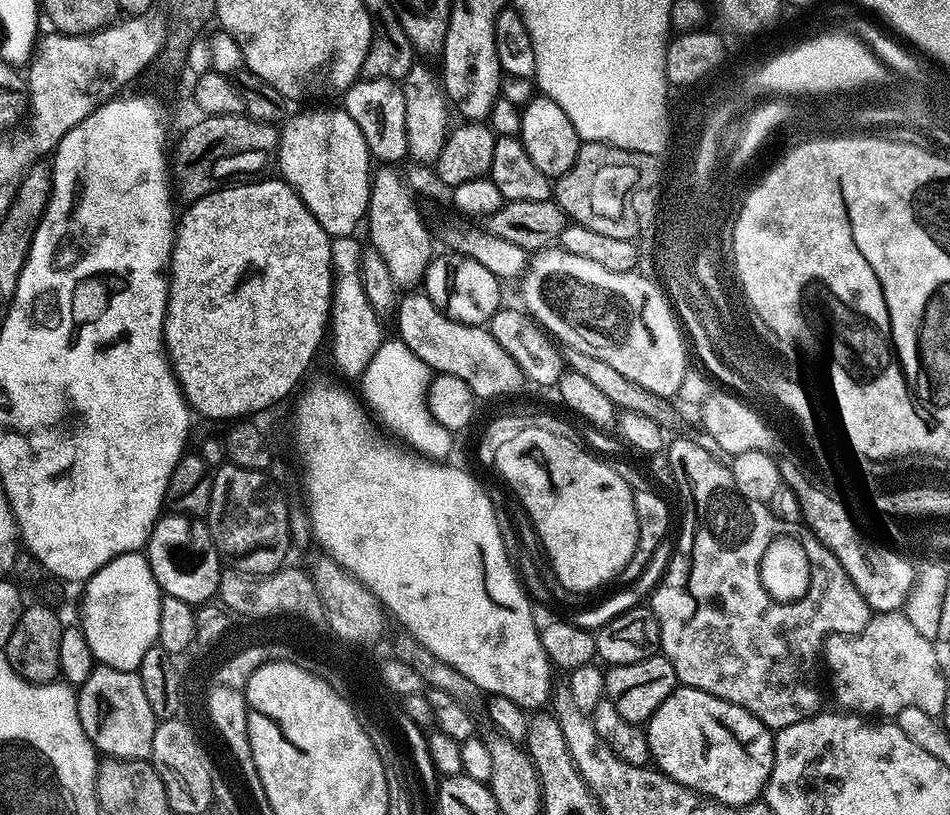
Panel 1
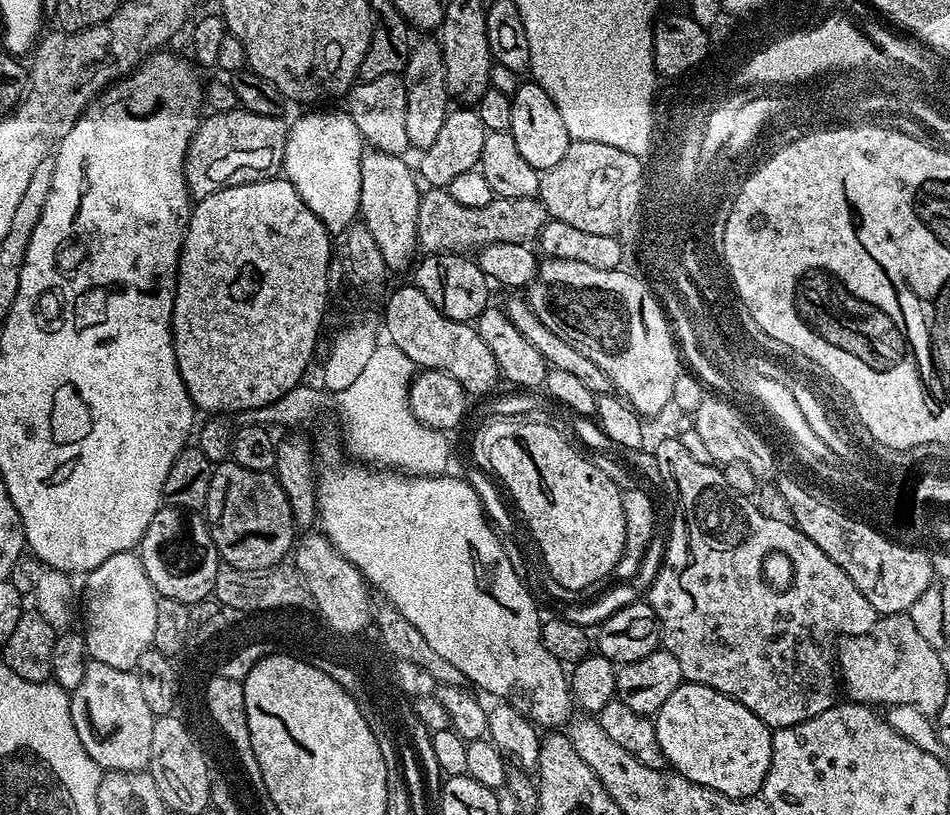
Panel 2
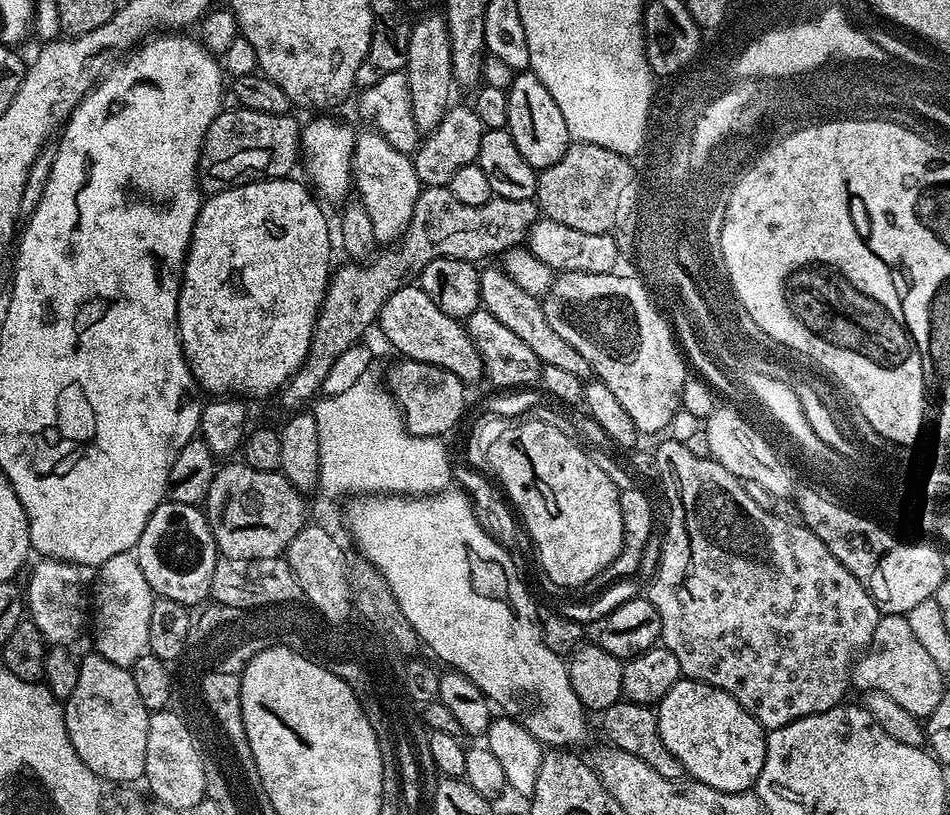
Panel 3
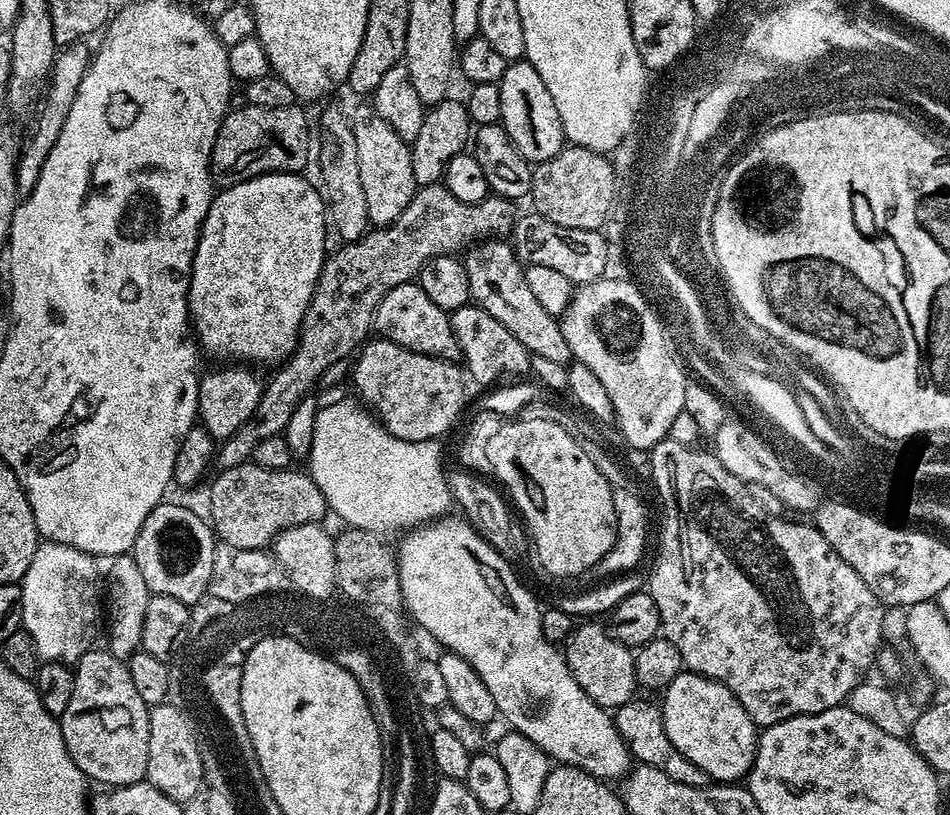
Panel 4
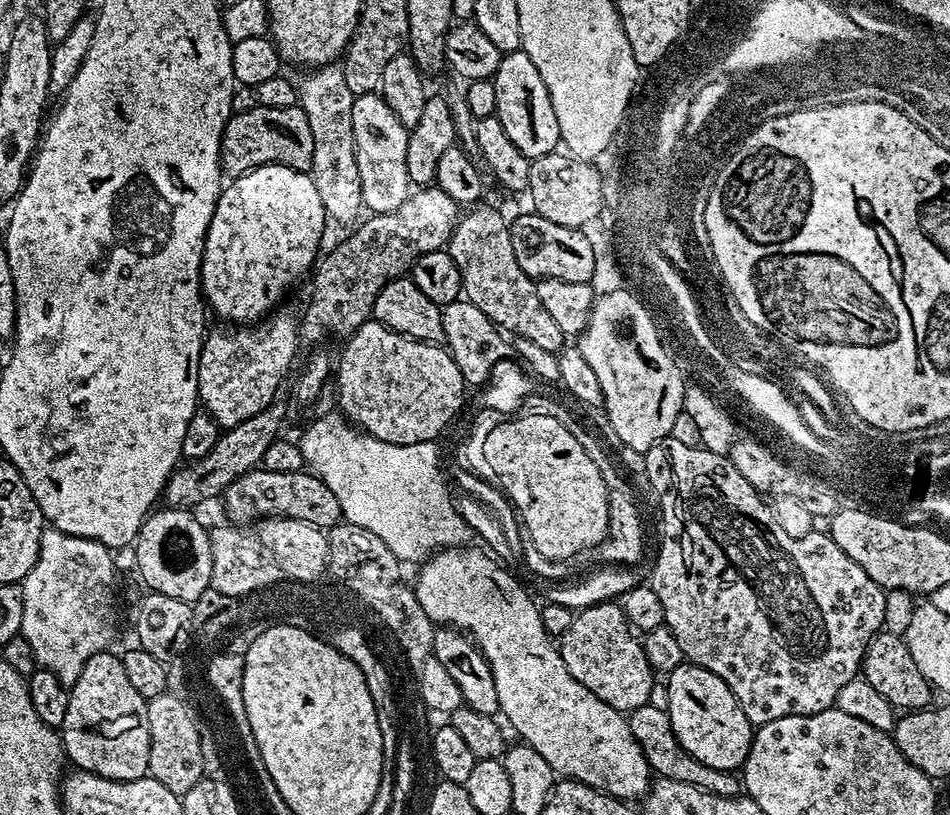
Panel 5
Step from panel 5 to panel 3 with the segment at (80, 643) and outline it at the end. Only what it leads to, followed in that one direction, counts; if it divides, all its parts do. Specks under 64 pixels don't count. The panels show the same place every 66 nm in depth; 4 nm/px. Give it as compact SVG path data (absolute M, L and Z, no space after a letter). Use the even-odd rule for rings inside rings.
M64 560L39 561L41 564L32 572L32 577L26 584L26 612L32 621L38 626L45 641L52 646L68 646L71 640L84 628L84 580L80 577L81 569L75 564L67 564Z

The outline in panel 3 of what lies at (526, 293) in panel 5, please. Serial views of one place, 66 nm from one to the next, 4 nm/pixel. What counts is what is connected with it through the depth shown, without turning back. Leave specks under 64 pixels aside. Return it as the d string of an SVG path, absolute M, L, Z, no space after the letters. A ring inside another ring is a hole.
M503 266L481 267L479 273L481 305L487 312L494 314L494 318L498 318L498 322L502 322L502 326L506 326L511 332L518 334L518 338L522 338L522 342L526 342L526 346L530 346L530 350L534 350L541 365L555 366L581 378L593 375L593 370L586 362L586 358L582 358L582 354L578 354L578 350L574 350L574 346L570 346L570 342L566 342L566 338L558 335L550 327L550 322L546 322L543 303L537 297L526 294L526 290L522 290L522 286L518 286L518 282L514 282L514 278L510 278L510 274Z

